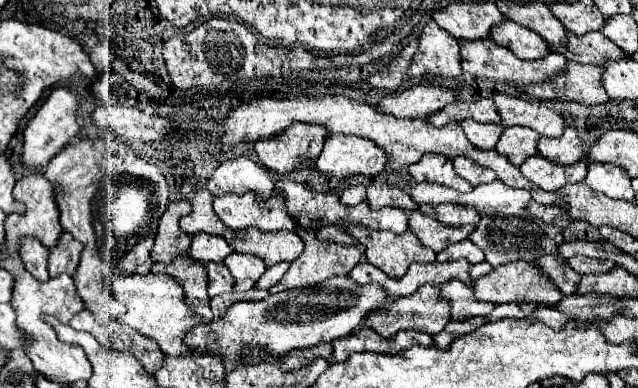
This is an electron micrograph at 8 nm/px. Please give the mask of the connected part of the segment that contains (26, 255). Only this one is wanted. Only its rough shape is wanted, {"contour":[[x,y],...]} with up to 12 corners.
{"contour":[[38,240],[22,242],[24,268],[40,282],[48,276],[48,254]]}

